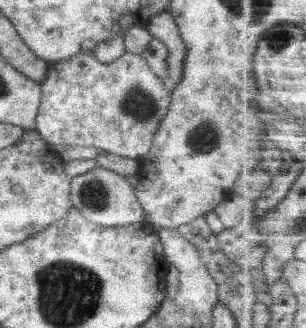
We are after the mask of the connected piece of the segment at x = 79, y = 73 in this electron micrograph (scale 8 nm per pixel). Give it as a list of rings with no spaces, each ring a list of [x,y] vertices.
[[[127,51],[113,62],[107,64],[97,61],[92,53],[76,54],[67,60],[62,60],[62,62],[50,63],[47,78],[40,84],[40,88],[42,92],[42,102],[39,106],[39,114],[37,114],[36,118],[36,131],[45,143],[51,147],[70,146],[75,148],[97,148],[105,152],[132,159],[140,159],[149,152],[151,144],[153,143],[153,137],[155,137],[155,133],[157,133],[161,121],[165,118],[165,115],[167,115],[169,107],[171,107],[171,91],[165,87],[163,79],[153,74],[153,71],[151,71],[147,65],[147,61],[140,54],[133,54]]]

